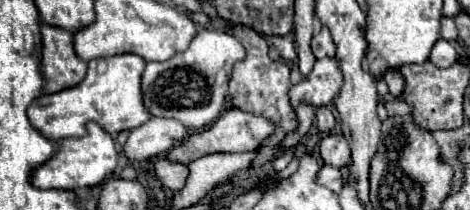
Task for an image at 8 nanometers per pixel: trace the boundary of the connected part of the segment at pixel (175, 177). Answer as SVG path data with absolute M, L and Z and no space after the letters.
M160 157L154 163L154 173L160 179L162 185L166 185L170 191L180 191L188 179L188 167L186 165L174 165L166 157Z

